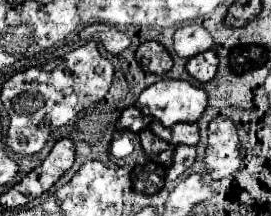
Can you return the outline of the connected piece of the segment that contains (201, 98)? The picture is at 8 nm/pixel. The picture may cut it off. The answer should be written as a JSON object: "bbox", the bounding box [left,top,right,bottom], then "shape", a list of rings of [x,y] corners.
{"bbox":[136,78,206,128],"shape":[[[170,78],[148,86],[136,102],[136,108],[140,108],[142,114],[160,120],[166,128],[178,122],[198,122],[206,106],[206,90],[188,80]]]}

